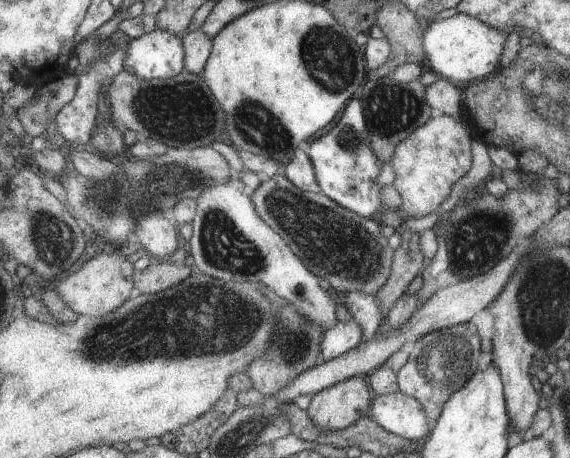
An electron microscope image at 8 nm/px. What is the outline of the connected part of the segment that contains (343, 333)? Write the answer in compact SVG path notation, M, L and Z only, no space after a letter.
M352 318L350 322L340 322L326 332L324 338L324 358L326 362L336 360L338 356L348 354L350 350L354 350L356 346L360 346L364 342L364 328Z

